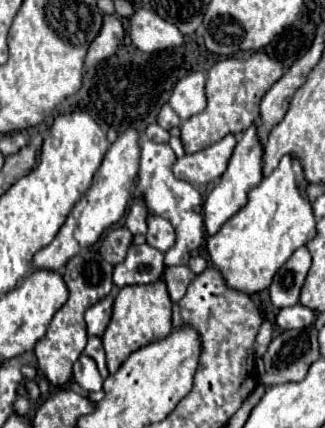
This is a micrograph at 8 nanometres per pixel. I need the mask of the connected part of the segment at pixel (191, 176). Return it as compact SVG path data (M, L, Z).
M226 135L222 141L192 153L184 155L174 163L174 171L178 179L188 179L192 185L206 185L216 181L228 167L232 151L236 147L236 137Z

